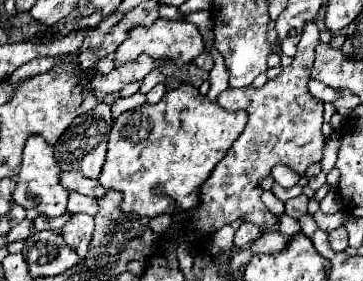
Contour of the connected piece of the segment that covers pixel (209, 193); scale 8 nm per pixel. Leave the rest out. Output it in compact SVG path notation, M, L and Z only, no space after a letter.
M309 20L303 26L303 36L301 36L301 42L297 44L297 54L293 56L291 66L283 68L277 78L267 80L261 88L255 88L252 85L245 86L241 90L239 88L227 88L225 92L221 92L217 96L217 102L219 102L221 108L225 108L225 110L245 110L247 116L249 116L249 122L247 122L243 134L231 146L231 152L227 152L227 156L215 166L215 172L211 174L211 180L207 180L207 184L203 184L203 200L201 200L199 208L186 216L187 220L183 223L184 230L187 230L184 231L185 238L190 242L191 246L198 246L201 244L201 238L204 235L219 230L225 224L231 224L239 216L243 216L245 222L253 222L253 224L257 224L263 230L275 228L277 226L277 218L259 200L261 190L257 188L257 182L261 178L269 176L271 168L277 166L277 164L285 164L285 166L293 168L297 174L305 174L307 166L311 166L313 162L321 160L323 146L325 146L325 136L321 132L323 102L317 100L317 98L313 98L309 94L309 88L307 88L307 82L311 80L311 68L313 68L313 58L315 58L315 46L317 46L317 42L319 42L319 28L317 28L317 24L313 20Z

